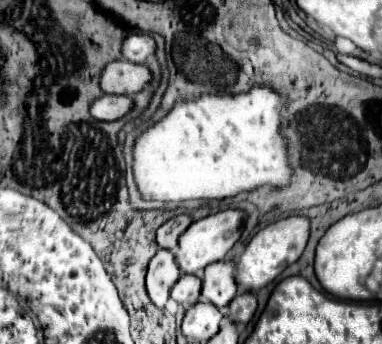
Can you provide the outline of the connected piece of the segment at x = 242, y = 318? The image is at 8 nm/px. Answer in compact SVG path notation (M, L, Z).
M242 293L238 297L232 299L232 303L228 305L228 319L232 319L232 323L236 325L246 325L256 313L256 297L252 293Z

